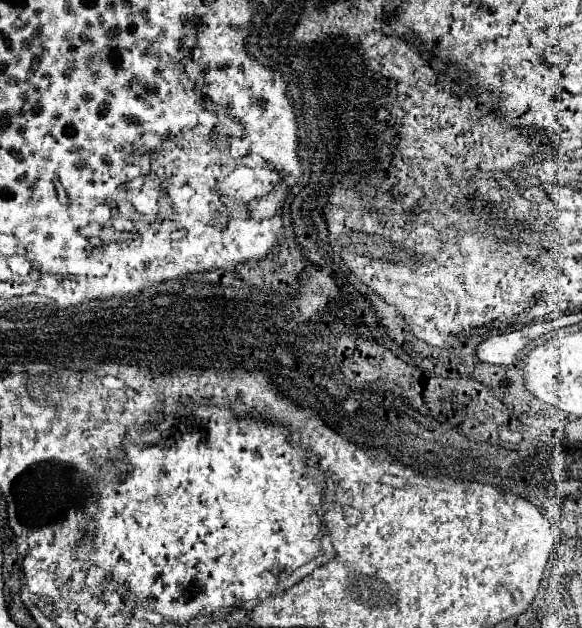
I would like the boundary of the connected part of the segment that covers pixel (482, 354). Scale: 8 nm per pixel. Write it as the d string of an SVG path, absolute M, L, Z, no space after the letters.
M523 326L521 330L515 330L509 334L489 336L475 348L475 356L481 362L513 366L519 362L519 352L527 344L531 344L533 338L543 336L547 330L551 330L551 326Z

